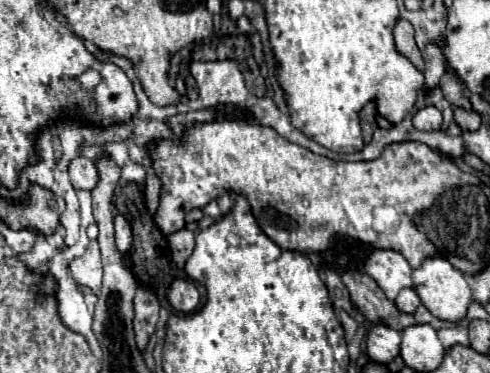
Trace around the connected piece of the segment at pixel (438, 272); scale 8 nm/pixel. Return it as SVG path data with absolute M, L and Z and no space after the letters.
M441 256L425 258L421 262L421 266L413 270L411 278L413 278L415 292L419 294L421 302L425 304L425 308L433 316L437 316L441 320L449 320L449 322L459 322L465 316L467 306L473 300L471 298L471 290L469 290L465 278L463 278L463 272L459 272L447 258L441 258Z

